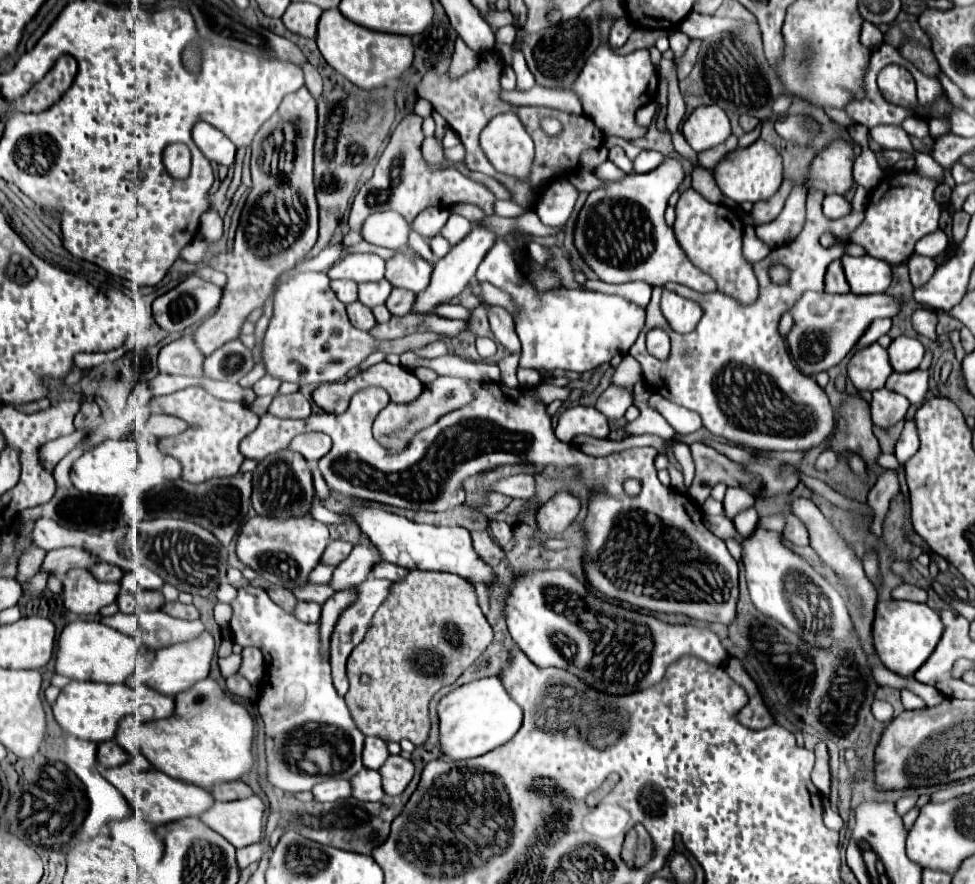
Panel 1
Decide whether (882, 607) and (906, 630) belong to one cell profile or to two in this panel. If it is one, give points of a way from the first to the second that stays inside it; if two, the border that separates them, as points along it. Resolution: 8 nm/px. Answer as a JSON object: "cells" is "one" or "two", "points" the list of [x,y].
{"cells":"one","points":[[903,624]]}

